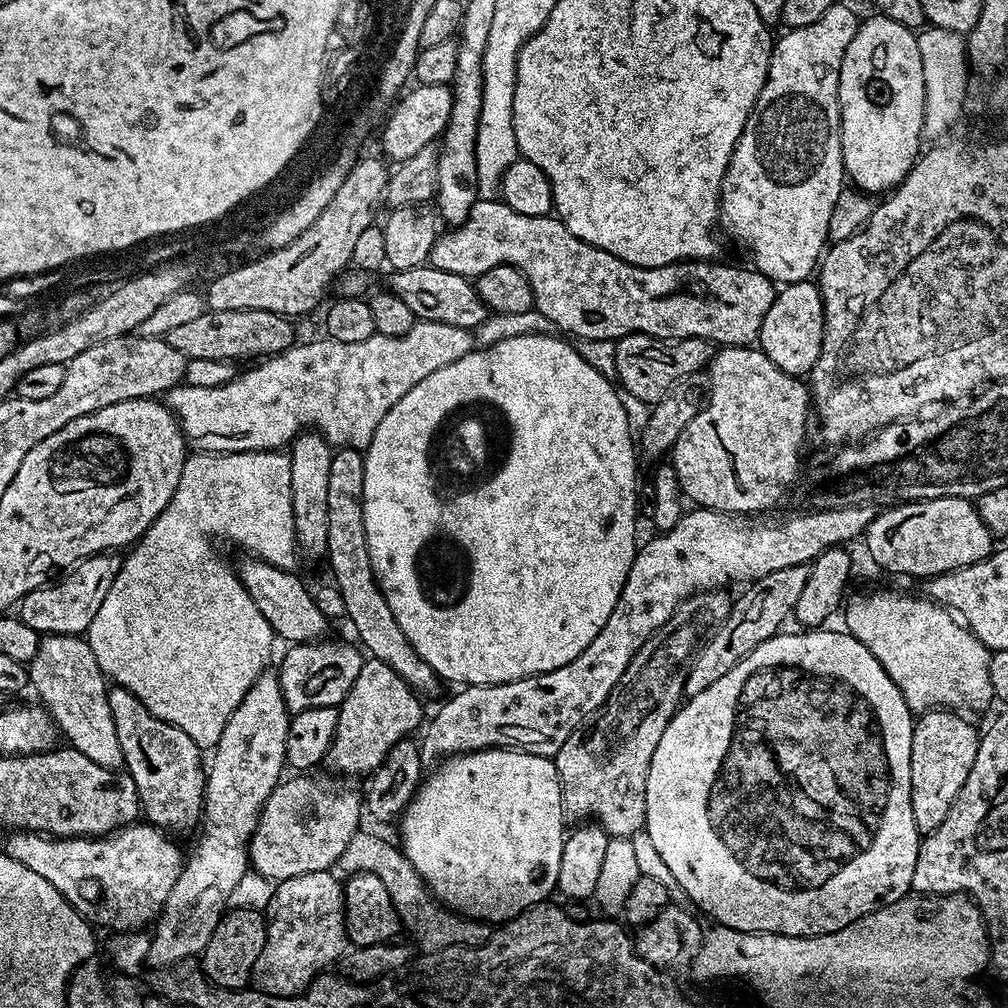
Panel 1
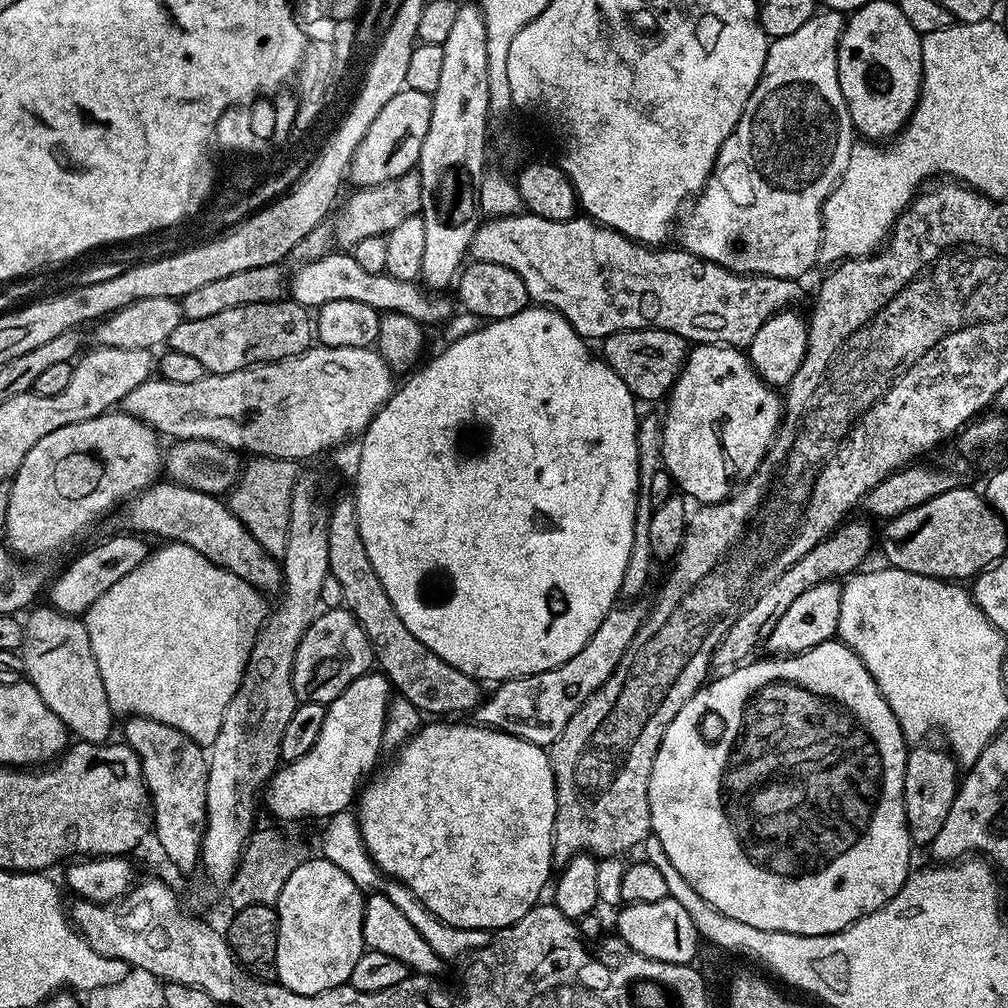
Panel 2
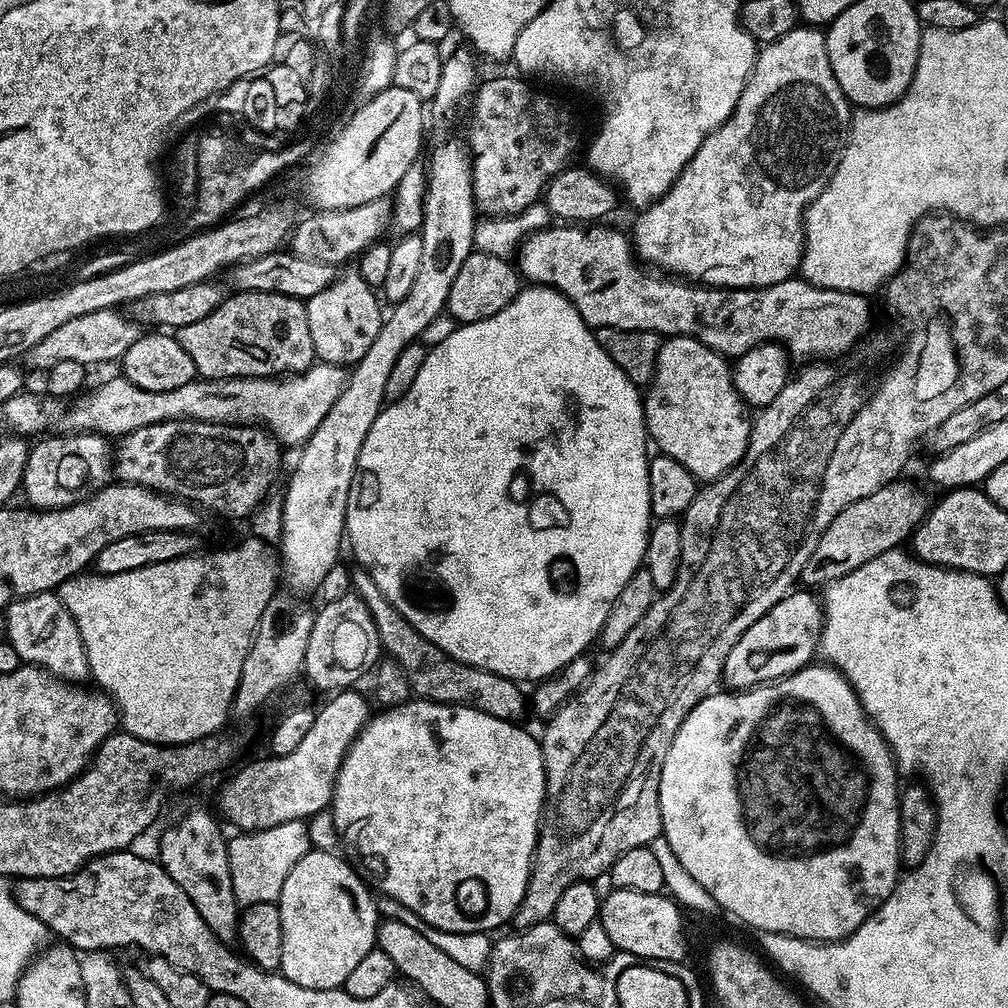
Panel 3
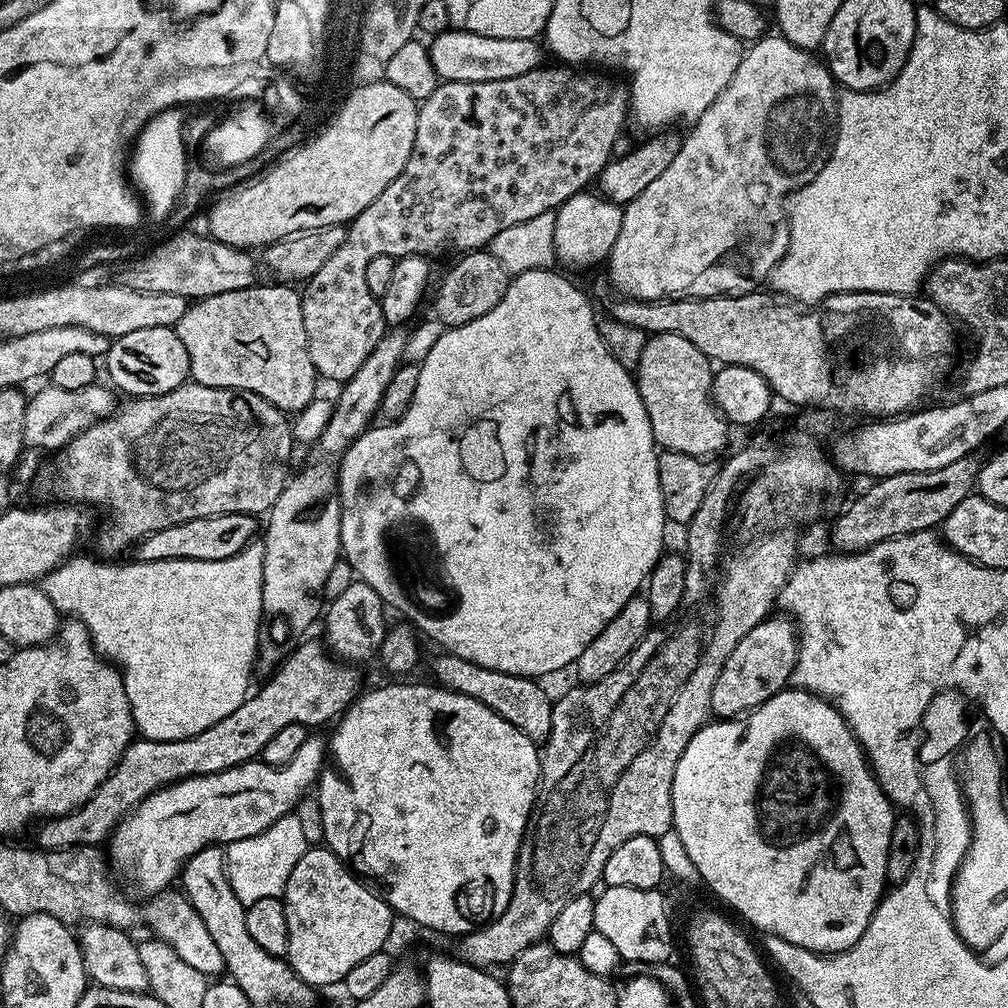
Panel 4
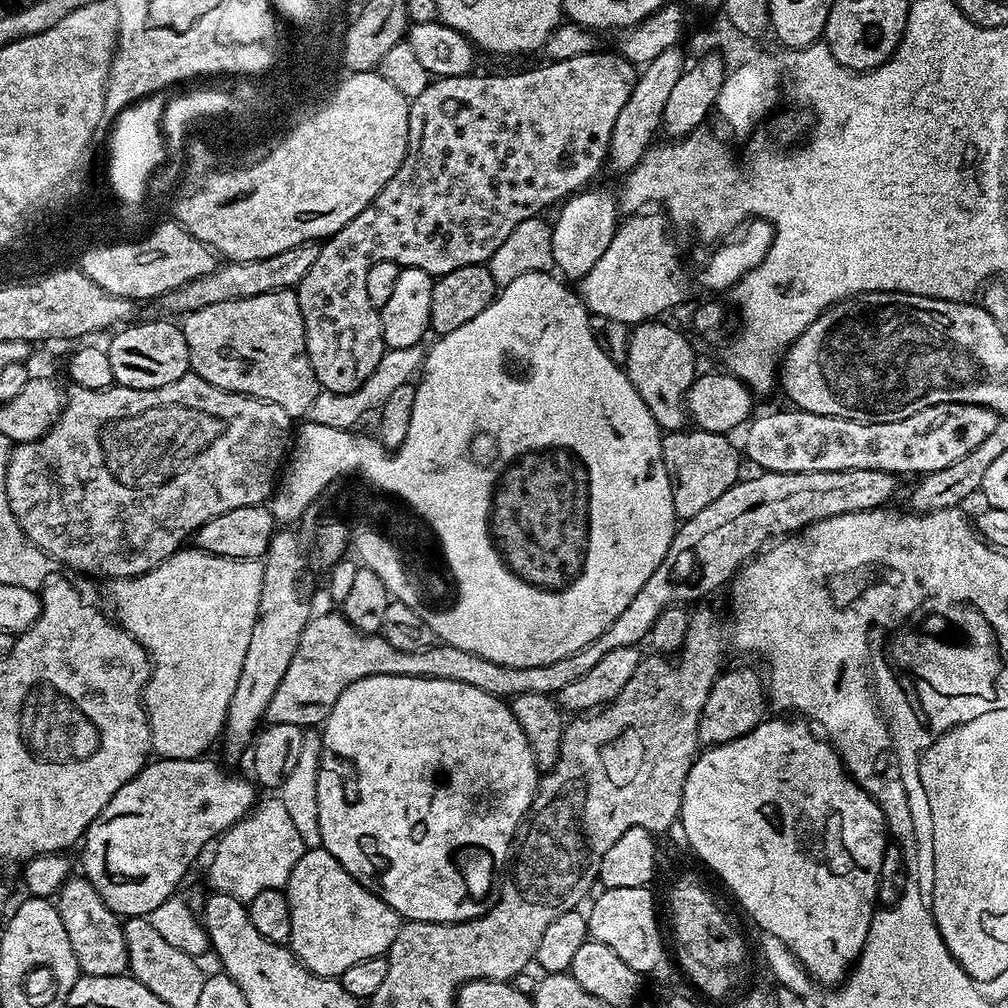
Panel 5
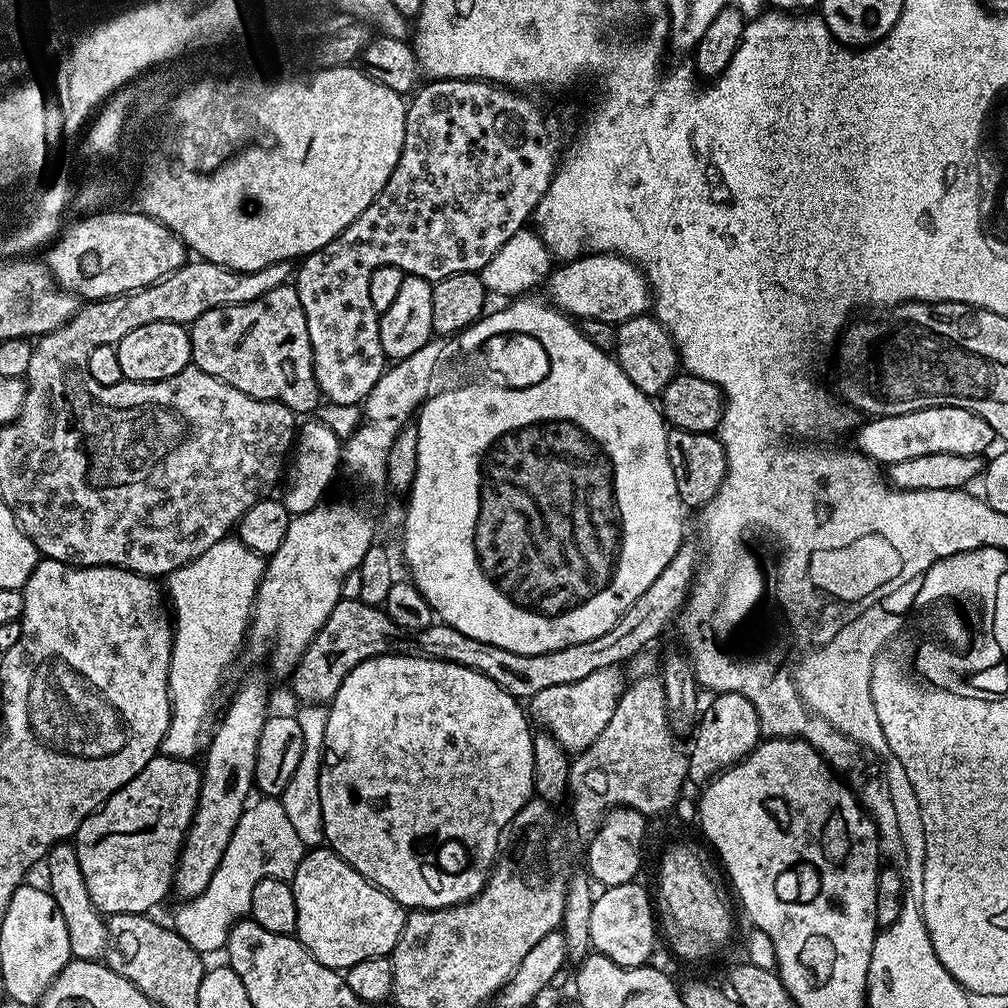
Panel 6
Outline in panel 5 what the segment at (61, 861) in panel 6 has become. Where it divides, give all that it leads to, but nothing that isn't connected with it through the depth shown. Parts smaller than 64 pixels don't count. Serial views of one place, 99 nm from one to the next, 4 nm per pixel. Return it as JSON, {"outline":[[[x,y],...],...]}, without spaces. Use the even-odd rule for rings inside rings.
{"outline":[[[83,874],[69,875],[54,900],[58,914],[62,918],[62,926],[66,926],[66,938],[70,938],[70,950],[74,950],[74,958],[81,973],[85,976],[122,976],[128,972],[128,955],[126,954],[126,938],[123,923],[115,912],[102,902],[98,890]]]}

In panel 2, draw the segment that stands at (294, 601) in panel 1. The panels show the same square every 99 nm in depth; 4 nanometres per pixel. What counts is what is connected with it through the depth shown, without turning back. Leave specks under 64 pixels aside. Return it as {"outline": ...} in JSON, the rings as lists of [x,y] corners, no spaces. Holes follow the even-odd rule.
{"outline":[[[175,482],[167,483],[154,483],[127,501],[115,513],[114,519],[120,527],[117,529],[124,534],[139,534],[145,538],[161,536],[161,541],[185,544],[262,593],[281,591],[284,583],[281,561],[261,546],[221,497]]]}

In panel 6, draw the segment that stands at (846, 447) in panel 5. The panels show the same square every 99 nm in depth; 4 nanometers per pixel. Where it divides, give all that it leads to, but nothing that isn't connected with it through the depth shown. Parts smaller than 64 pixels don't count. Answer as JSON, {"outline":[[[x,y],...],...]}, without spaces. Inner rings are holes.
{"outline":[[[934,404],[922,410],[914,410],[910,414],[877,416],[864,423],[868,424],[861,426],[855,447],[860,454],[880,466],[903,462],[906,458],[919,458],[922,454],[984,456],[987,448],[998,440],[986,418],[949,404]]]}

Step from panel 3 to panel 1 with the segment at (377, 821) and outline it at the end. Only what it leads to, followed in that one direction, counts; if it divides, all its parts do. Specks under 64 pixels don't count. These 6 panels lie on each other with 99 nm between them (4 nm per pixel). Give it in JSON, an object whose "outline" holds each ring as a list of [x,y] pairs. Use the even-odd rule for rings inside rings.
{"outline":[[[483,748],[477,752],[461,752],[458,756],[449,756],[443,762],[437,763],[432,771],[423,777],[420,787],[412,795],[412,801],[405,806],[404,813],[398,818],[398,825],[400,824],[398,847],[410,862],[410,866],[418,870],[418,874],[424,879],[424,884],[432,895],[445,908],[451,908],[453,912],[459,912],[469,920],[482,920],[493,926],[499,926],[506,920],[520,916],[535,904],[545,903],[551,897],[548,895],[557,891],[558,870],[562,866],[562,846],[566,835],[564,799],[555,759],[522,752],[518,748]]]}

